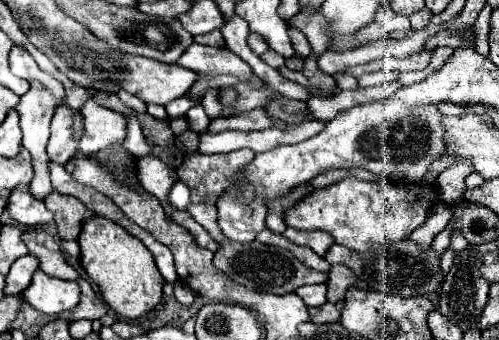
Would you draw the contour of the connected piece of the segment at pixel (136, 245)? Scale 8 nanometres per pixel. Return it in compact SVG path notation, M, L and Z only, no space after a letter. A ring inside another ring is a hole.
M94 216L86 220L86 226L82 228L82 234L78 238L80 250L82 250L82 268L86 270L88 278L100 288L100 294L104 302L122 318L136 320L150 310L154 310L162 302L162 288L164 278L156 268L156 262L148 248L128 234L122 226L102 218Z

